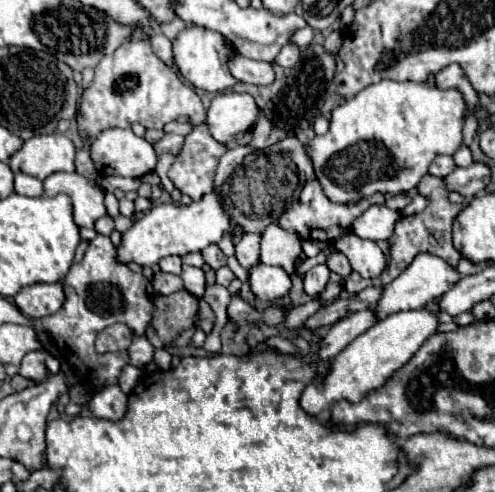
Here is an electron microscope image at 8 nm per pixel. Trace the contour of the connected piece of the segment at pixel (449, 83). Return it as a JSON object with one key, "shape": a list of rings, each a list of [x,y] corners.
{"shape":[[[451,63],[451,65],[443,67],[435,77],[437,77],[435,85],[437,85],[439,89],[457,87],[457,89],[463,93],[463,97],[465,97],[465,103],[467,103],[469,113],[475,109],[475,105],[477,105],[477,91],[473,89],[471,81],[467,79],[467,75],[463,73],[463,69],[461,69],[457,63]]]}

